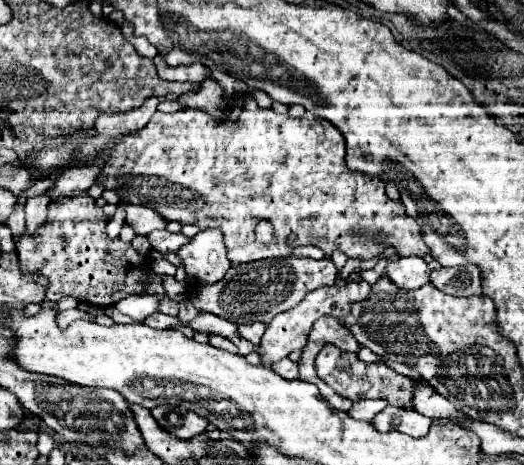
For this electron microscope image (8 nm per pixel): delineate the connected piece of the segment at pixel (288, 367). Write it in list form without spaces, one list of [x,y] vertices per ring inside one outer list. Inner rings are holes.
[[[284,358],[282,362],[274,364],[272,370],[274,370],[276,374],[280,374],[282,378],[286,378],[286,380],[294,380],[294,378],[298,378],[298,366],[296,366],[290,358]]]

